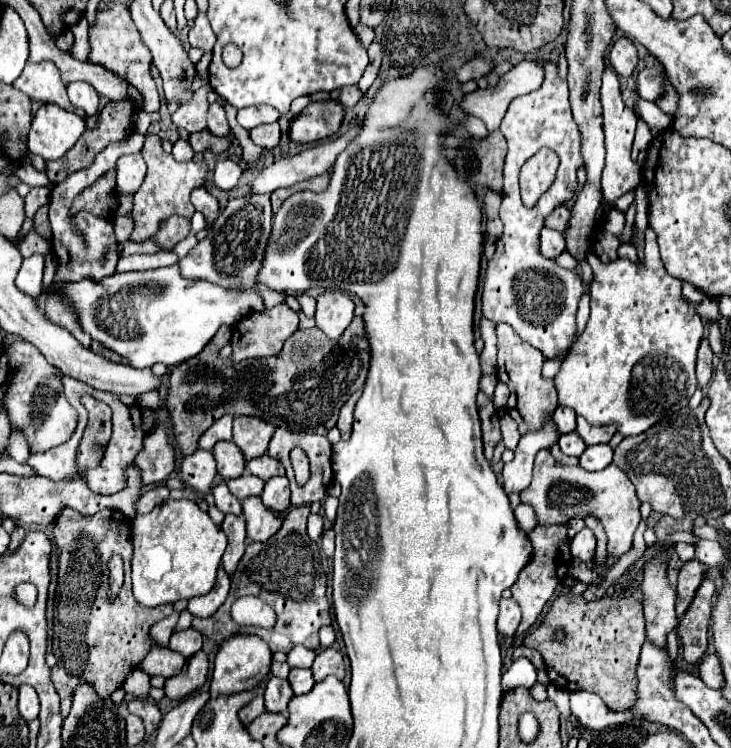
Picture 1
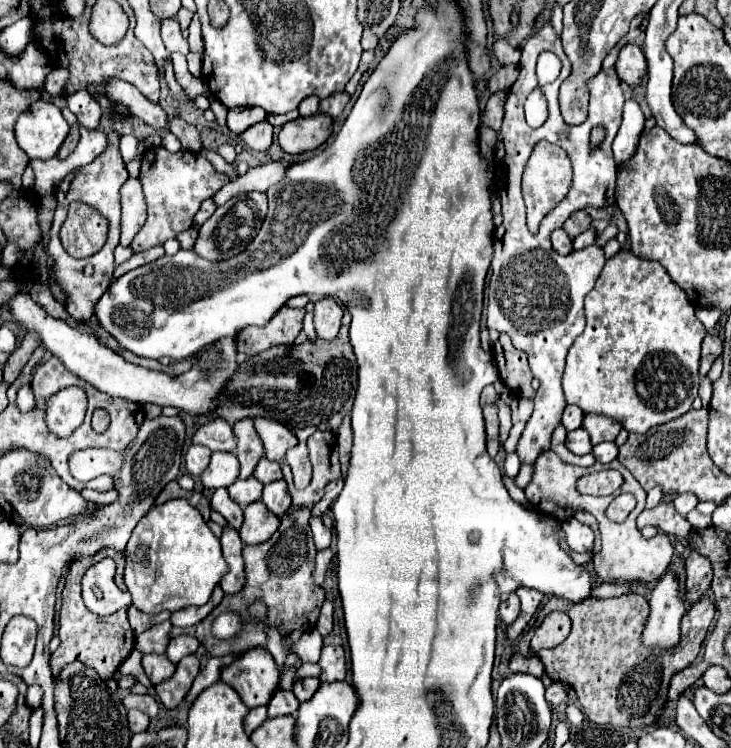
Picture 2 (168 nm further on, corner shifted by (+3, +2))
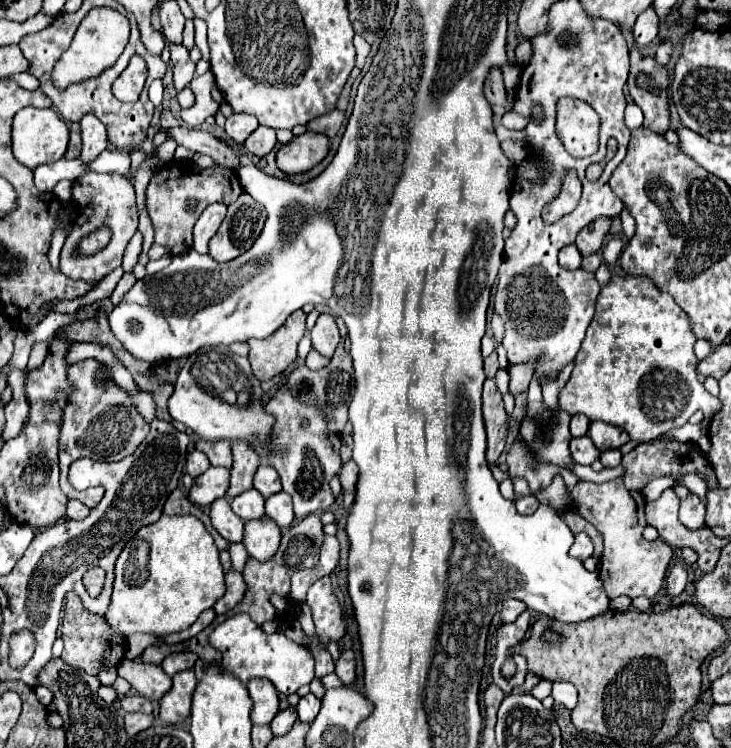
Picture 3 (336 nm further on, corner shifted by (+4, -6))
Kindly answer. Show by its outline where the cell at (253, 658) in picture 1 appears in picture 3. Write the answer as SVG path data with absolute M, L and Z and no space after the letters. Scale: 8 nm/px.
M255 678L247 684L249 696L253 700L251 722L253 724L269 724L273 716L279 712L279 694L265 678Z

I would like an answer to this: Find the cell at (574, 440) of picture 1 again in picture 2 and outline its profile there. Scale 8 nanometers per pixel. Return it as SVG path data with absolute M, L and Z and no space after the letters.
M578 428L578 430L572 430L568 432L568 438L566 438L566 448L574 454L588 454L592 450L592 444L590 444L590 436L584 432L584 428Z

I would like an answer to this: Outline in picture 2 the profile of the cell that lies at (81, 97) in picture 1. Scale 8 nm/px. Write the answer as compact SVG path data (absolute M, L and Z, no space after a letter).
M78 90L66 98L68 108L78 116L78 122L86 128L96 128L102 116L102 108L98 102L88 94L88 90Z

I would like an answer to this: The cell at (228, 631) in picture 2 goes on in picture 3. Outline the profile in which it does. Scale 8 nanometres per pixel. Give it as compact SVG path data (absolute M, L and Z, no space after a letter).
M233 614L223 624L219 624L213 634L209 636L209 642L221 650L223 654L223 668L237 676L243 684L247 684L253 678L267 678L273 682L279 694L295 694L301 686L311 684L313 680L313 654L307 652L307 648L295 644L281 632L265 634L261 626L257 626L249 616L245 614Z

